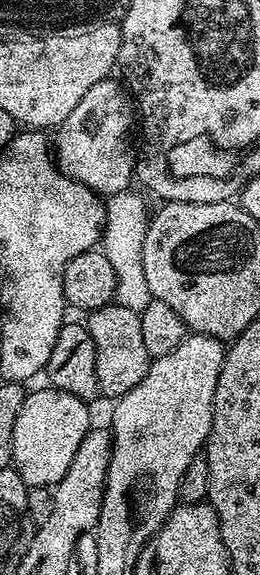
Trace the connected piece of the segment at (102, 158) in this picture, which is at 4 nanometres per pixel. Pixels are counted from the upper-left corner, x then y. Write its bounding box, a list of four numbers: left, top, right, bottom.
[55,77,135,197]

